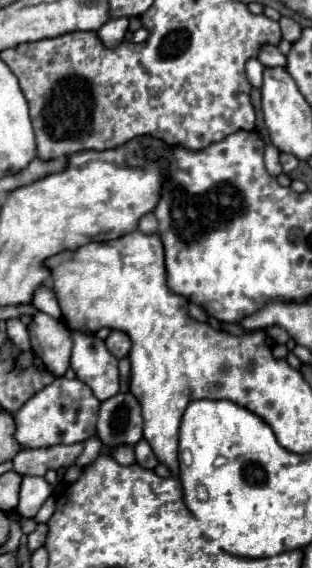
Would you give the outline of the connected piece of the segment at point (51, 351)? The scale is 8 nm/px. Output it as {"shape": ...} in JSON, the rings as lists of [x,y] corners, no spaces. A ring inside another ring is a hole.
{"shape":[[[36,312],[28,324],[28,332],[32,350],[44,362],[44,366],[56,376],[64,376],[72,354],[72,332],[64,320]]]}

